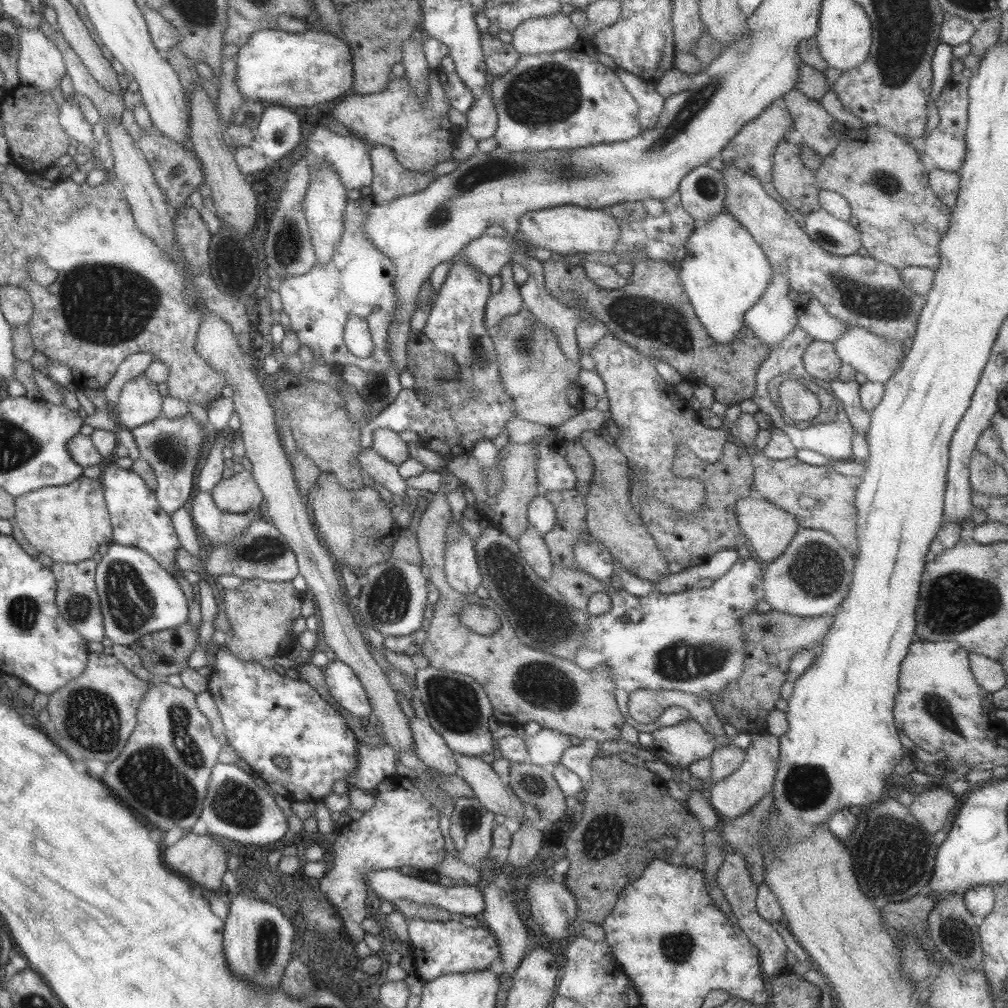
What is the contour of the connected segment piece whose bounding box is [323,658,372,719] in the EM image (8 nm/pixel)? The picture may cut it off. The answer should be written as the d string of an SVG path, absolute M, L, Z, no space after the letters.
M339 659L328 661L323 671L329 694L352 716L363 718L372 712L363 688L351 667Z

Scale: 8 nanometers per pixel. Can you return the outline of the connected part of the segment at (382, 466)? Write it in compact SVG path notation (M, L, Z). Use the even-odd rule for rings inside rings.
M371 447L360 450L357 462L360 468L369 474L374 483L403 499L407 487L405 487L405 480L397 473L397 465L381 458Z

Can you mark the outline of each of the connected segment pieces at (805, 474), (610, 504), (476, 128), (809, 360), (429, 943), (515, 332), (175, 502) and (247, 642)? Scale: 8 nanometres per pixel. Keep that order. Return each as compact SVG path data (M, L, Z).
M752 450L751 456L755 470L755 495L793 515L800 527L828 532L847 552L857 556L855 491L862 482L861 477L842 476L827 465L808 465L794 456L785 460L771 460L761 450Z
M603 427L588 429L579 434L579 442L593 459L593 478L584 496L587 532L607 547L611 558L619 561L621 567L640 579L655 583L661 576L667 576L667 559L657 549L655 539L647 532L640 514L629 503L629 466L627 459L615 446L613 439Z
M488 87L475 97L464 115L466 125L462 129L469 132L473 139L479 141L493 136L497 128L497 113Z
M813 340L801 358L808 378L820 378L827 382L837 379L841 362L831 343Z
M408 912L407 940L410 945L413 973L424 982L443 974L487 969L499 957L495 936L481 925L469 928L455 917L447 921L425 921L422 912Z
M522 306L517 313L501 318L487 332L497 353L503 389L515 403L515 417L556 428L581 411L583 392L576 384L581 370L579 360L569 361L561 353L556 337L531 311Z
M191 413L183 416L167 418L163 414L151 422L129 429L135 445L137 445L141 460L151 466L156 476L156 490L154 491L157 502L168 515L181 508L183 503L191 496L193 488L193 472L197 466L197 458L201 456L201 448L205 446L209 436L208 428L203 429Z
M243 579L243 583L233 589L220 589L223 598L223 611L231 625L231 632L226 633L226 642L221 649L233 653L233 656L247 661L266 663L269 658L277 654L285 654L290 650L291 628L293 620L299 617L301 599L306 593L296 591L291 581L267 582L261 579Z

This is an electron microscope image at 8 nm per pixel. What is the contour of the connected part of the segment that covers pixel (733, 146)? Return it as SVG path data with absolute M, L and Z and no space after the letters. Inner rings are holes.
M775 102L769 105L765 110L761 111L757 117L753 118L751 122L744 124L737 134L724 146L724 150L720 153L721 162L724 165L733 165L737 169L750 174L753 178L756 178L764 189L764 192L772 196L784 210L793 218L793 221L799 226L803 227L806 216L803 213L799 213L793 206L790 206L782 196L779 196L778 192L774 190L772 185L772 156L773 152L769 152L769 144L778 144L781 140L781 136L785 136L787 130L794 126L791 115L787 112L785 106L781 102Z

